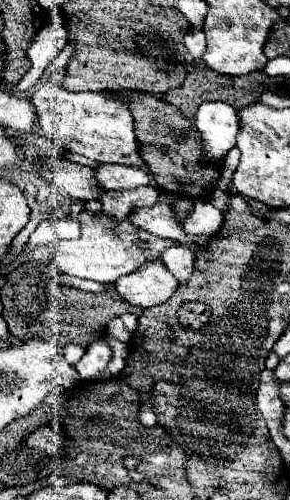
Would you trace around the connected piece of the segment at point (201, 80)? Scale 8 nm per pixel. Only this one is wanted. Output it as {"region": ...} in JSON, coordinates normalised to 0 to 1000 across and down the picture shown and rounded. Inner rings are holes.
{"region":[[[679,120],[672,128],[672,140],[645,148],[638,164],[624,176],[603,176],[603,180],[583,180],[569,188],[569,200],[597,212],[610,212],[638,232],[652,232],[666,240],[672,232],[672,216],[693,208],[693,204],[714,204],[714,200],[769,200],[769,204],[797,204],[803,216],[838,216],[866,204],[886,200],[893,184],[907,184],[907,176],[928,176],[934,172],[934,156],[914,148],[914,144],[866,144],[866,148],[845,148],[845,152],[783,152],[783,148],[741,148],[728,136],[707,132],[700,120]]]}

